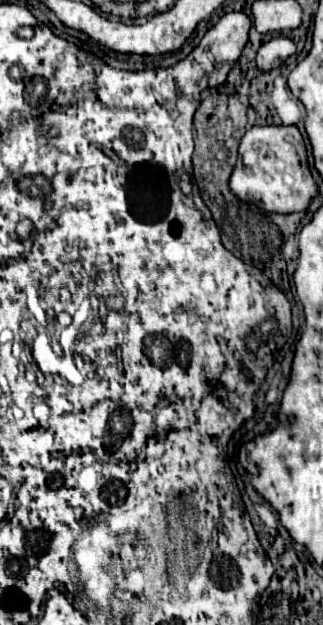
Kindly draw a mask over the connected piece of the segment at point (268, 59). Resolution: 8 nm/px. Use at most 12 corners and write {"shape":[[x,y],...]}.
{"shape":[[274,36],[260,46],[256,66],[270,72],[292,54],[296,44]]}

